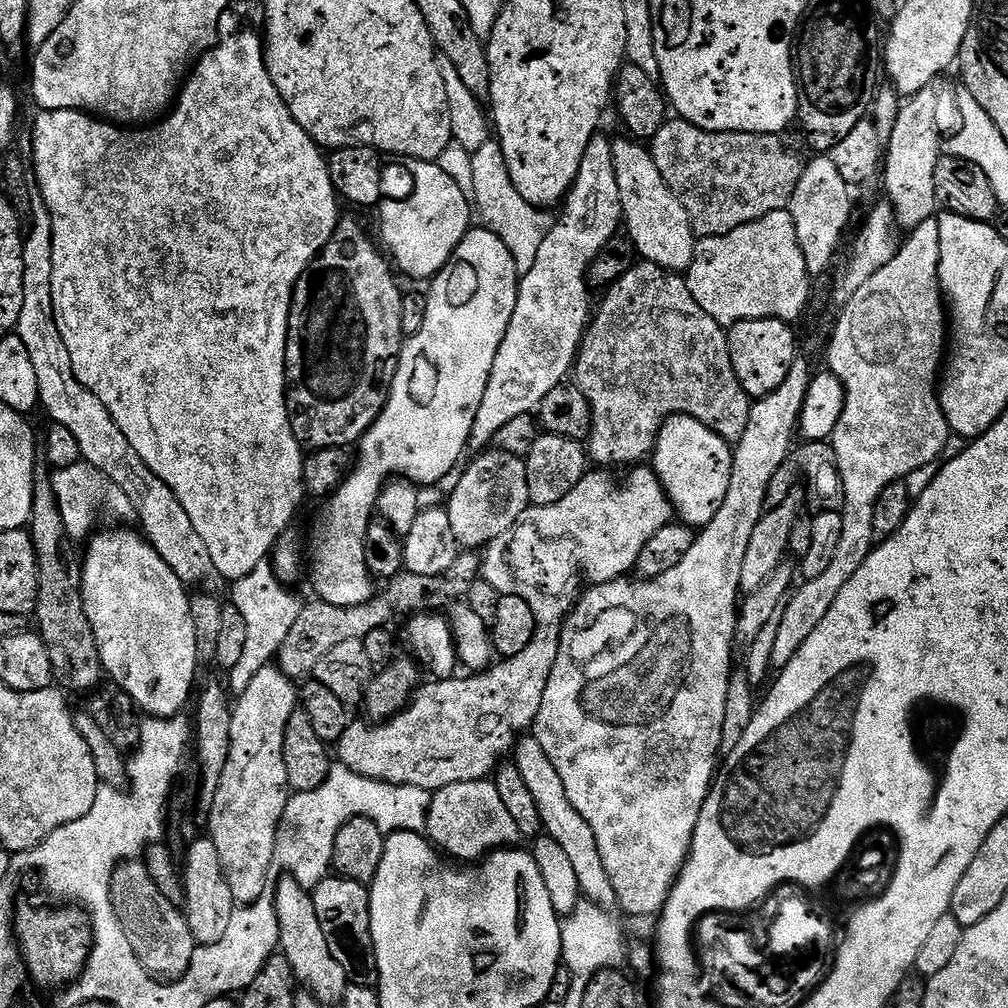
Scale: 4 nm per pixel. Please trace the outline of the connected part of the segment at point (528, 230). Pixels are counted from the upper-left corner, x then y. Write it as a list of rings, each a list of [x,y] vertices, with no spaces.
[[[490,138],[486,146],[481,146],[472,153],[472,171],[474,173],[474,204],[478,206],[478,217],[483,227],[490,229],[502,242],[506,242],[506,250],[514,258],[516,271],[523,274],[534,270],[534,262],[538,259],[538,250],[542,242],[546,242],[549,228],[554,220],[545,209],[536,208],[518,190],[514,190],[514,182],[510,182],[510,170],[506,170],[506,158],[500,149],[500,141]]]

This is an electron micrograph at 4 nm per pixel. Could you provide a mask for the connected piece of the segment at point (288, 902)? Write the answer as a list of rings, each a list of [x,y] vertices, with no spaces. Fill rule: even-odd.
[[[285,875],[284,881],[274,888],[278,928],[280,930],[279,951],[290,962],[297,981],[312,997],[325,1006],[343,1005],[344,995],[348,989],[348,975],[341,964],[330,954],[330,945],[326,942],[326,934],[322,934],[322,925],[318,922],[318,910],[314,910],[309,889],[303,888],[294,876]]]

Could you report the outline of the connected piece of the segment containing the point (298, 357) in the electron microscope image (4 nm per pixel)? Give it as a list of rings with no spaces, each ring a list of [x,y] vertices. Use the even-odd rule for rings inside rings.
[[[341,219],[330,242],[296,283],[296,293],[292,295],[286,350],[288,417],[294,438],[298,438],[300,445],[308,450],[359,445],[361,438],[382,414],[396,377],[400,350],[406,339],[402,330],[405,293],[400,292],[397,273],[389,257],[373,240],[358,221]]]

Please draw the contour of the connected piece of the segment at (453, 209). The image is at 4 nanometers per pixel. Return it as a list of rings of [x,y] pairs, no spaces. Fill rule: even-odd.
[[[409,160],[406,167],[412,175],[412,193],[405,200],[388,198],[379,205],[379,239],[382,244],[384,239],[383,247],[401,273],[404,271],[416,280],[428,282],[447,266],[448,259],[454,254],[458,242],[462,242],[474,217],[470,214],[466,194],[458,190],[454,178],[448,177],[440,169],[439,163],[431,160]]]

